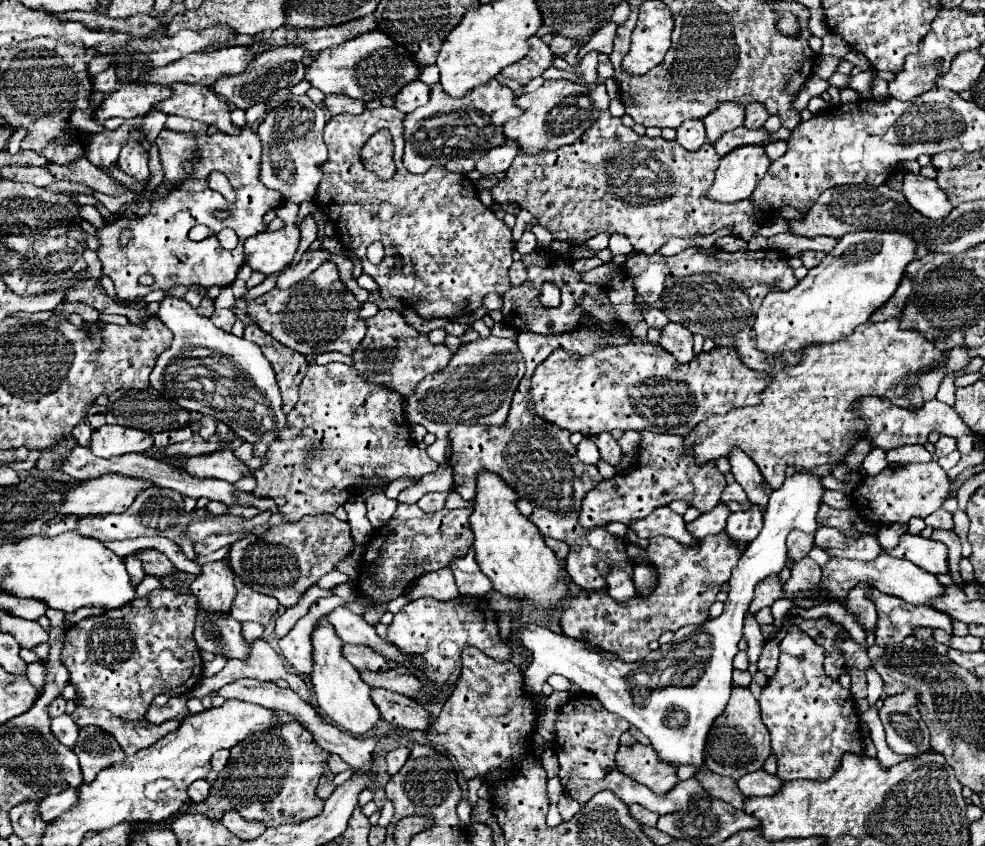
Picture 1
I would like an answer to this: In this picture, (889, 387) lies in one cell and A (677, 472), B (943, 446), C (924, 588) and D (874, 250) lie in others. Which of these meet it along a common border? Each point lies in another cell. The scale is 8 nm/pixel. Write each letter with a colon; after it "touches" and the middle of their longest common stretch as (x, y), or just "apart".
A: touches (692, 456)
B: apart
C: apart
D: touches (836, 340)

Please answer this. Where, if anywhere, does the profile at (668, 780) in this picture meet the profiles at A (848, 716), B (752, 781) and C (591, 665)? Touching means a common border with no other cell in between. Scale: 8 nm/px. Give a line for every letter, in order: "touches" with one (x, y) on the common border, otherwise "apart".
A: apart
B: apart
C: touches (662, 759)

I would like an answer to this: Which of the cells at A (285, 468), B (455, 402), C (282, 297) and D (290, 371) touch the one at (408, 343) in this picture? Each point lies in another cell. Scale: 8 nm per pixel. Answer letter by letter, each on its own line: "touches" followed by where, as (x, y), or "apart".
A: touches (377, 384)
B: touches (429, 374)
C: touches (363, 338)
D: apart

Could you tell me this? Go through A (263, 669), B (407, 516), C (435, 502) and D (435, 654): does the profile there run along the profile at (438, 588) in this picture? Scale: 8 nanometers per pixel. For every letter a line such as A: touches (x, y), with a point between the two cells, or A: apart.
A: apart
B: touches (424, 574)
C: apart
D: touches (436, 598)

